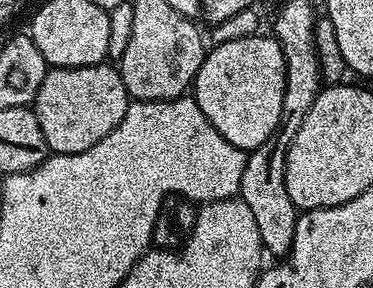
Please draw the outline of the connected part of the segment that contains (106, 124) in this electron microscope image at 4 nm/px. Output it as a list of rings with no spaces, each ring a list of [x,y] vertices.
[[[105,62],[85,68],[49,67],[42,86],[38,86],[34,111],[49,153],[61,156],[90,150],[90,146],[102,142],[102,138],[122,122],[129,103],[119,67]]]

